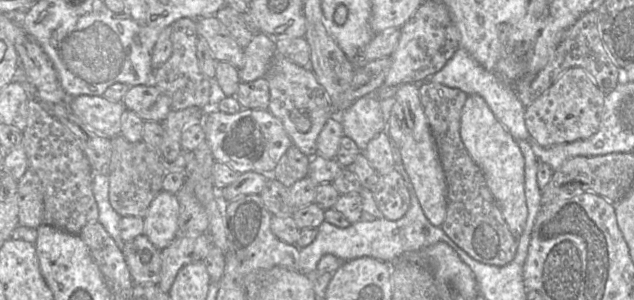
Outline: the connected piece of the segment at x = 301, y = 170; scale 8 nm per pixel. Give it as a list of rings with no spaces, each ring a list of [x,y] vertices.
[[[292,145],[279,160],[271,178],[290,187],[296,181],[308,177],[310,160],[310,157]]]

